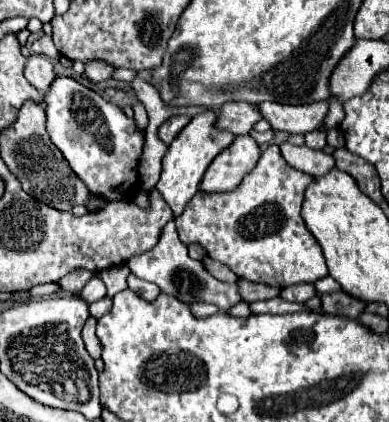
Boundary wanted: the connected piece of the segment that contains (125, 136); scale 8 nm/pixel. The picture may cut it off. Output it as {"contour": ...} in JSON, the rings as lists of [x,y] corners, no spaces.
{"contour":[[[57,77],[45,95],[45,103],[51,141],[69,161],[77,177],[87,185],[91,195],[105,201],[129,197],[139,183],[137,165],[145,143],[145,133],[139,131],[135,121],[117,105],[105,101],[101,95],[71,77]]]}

